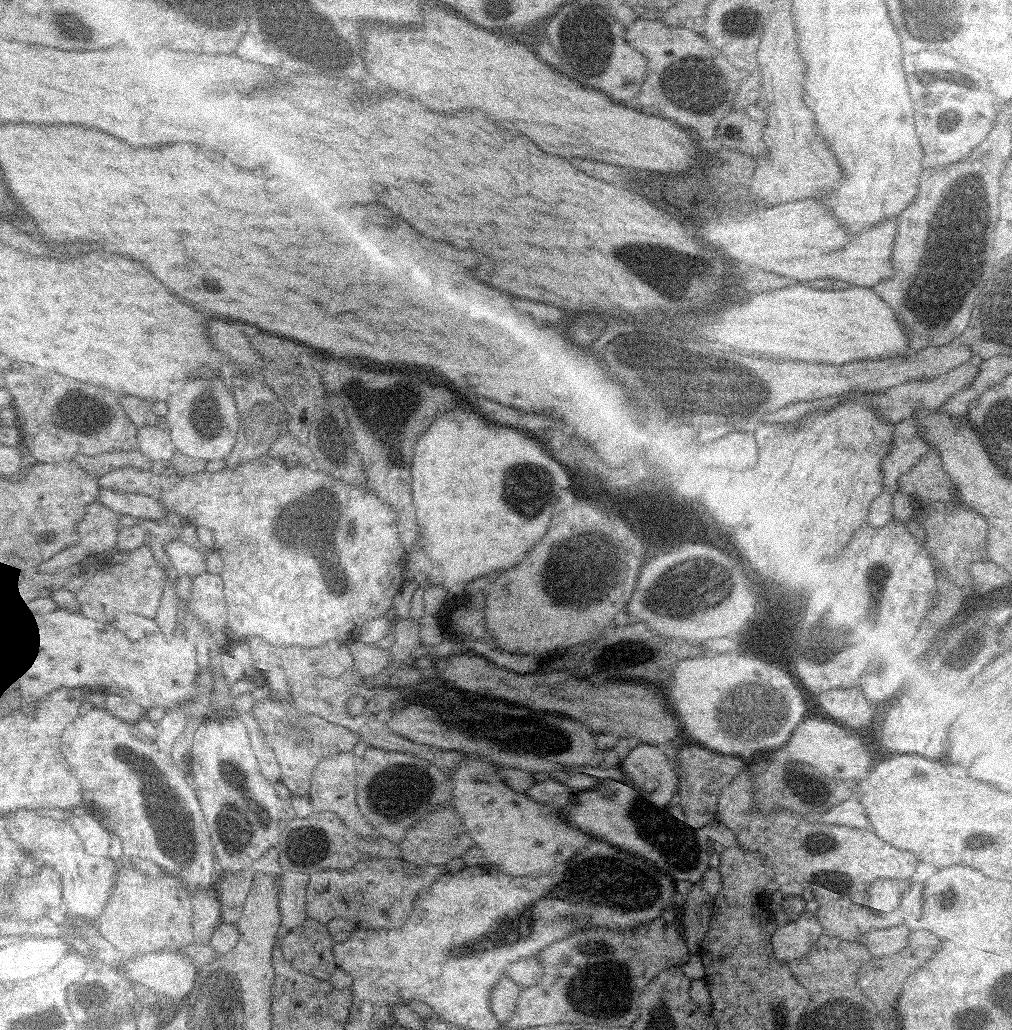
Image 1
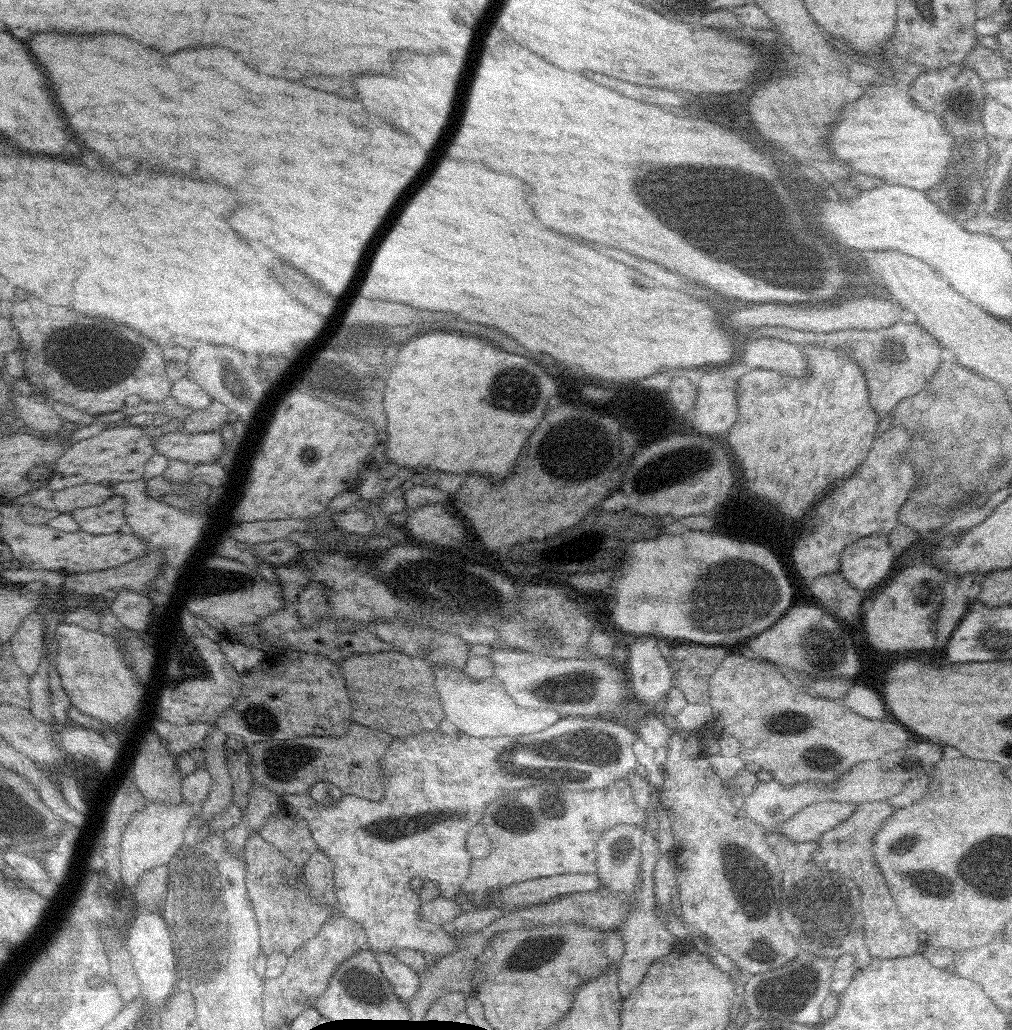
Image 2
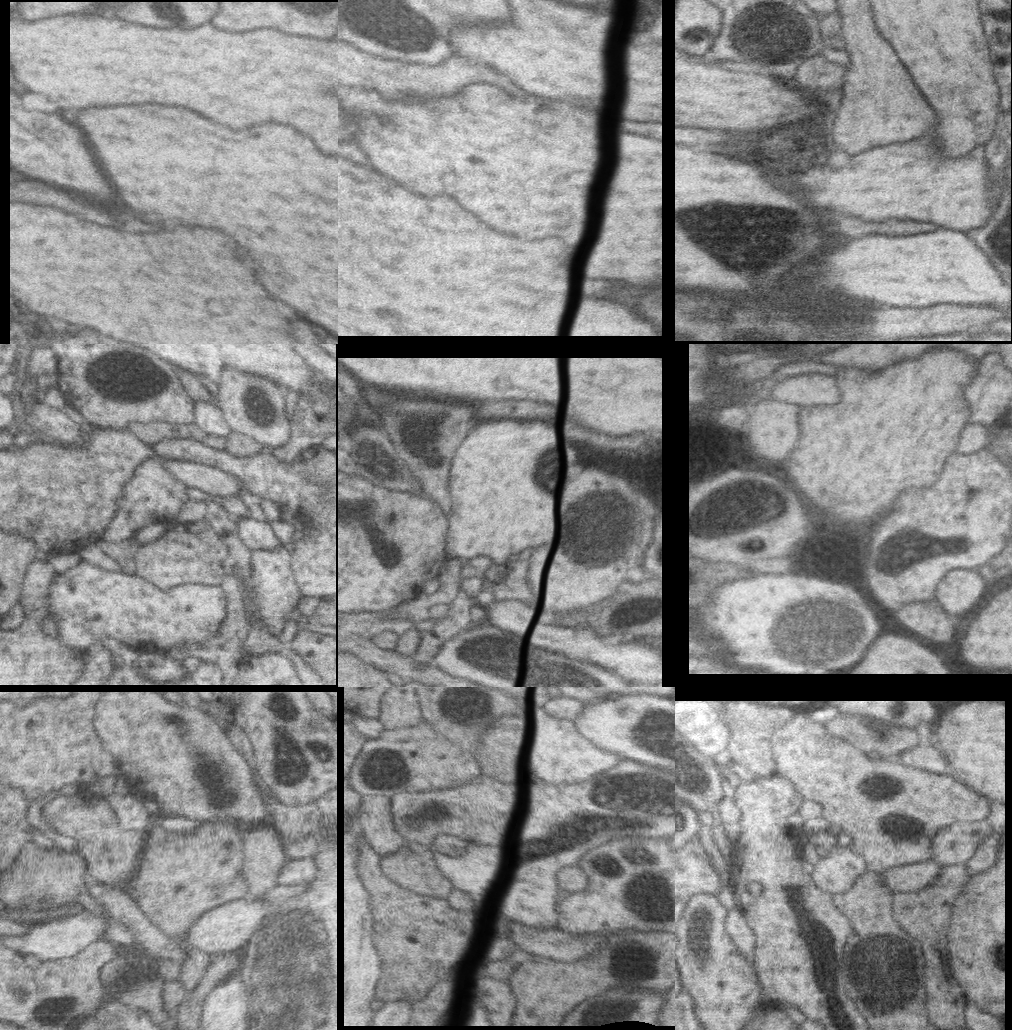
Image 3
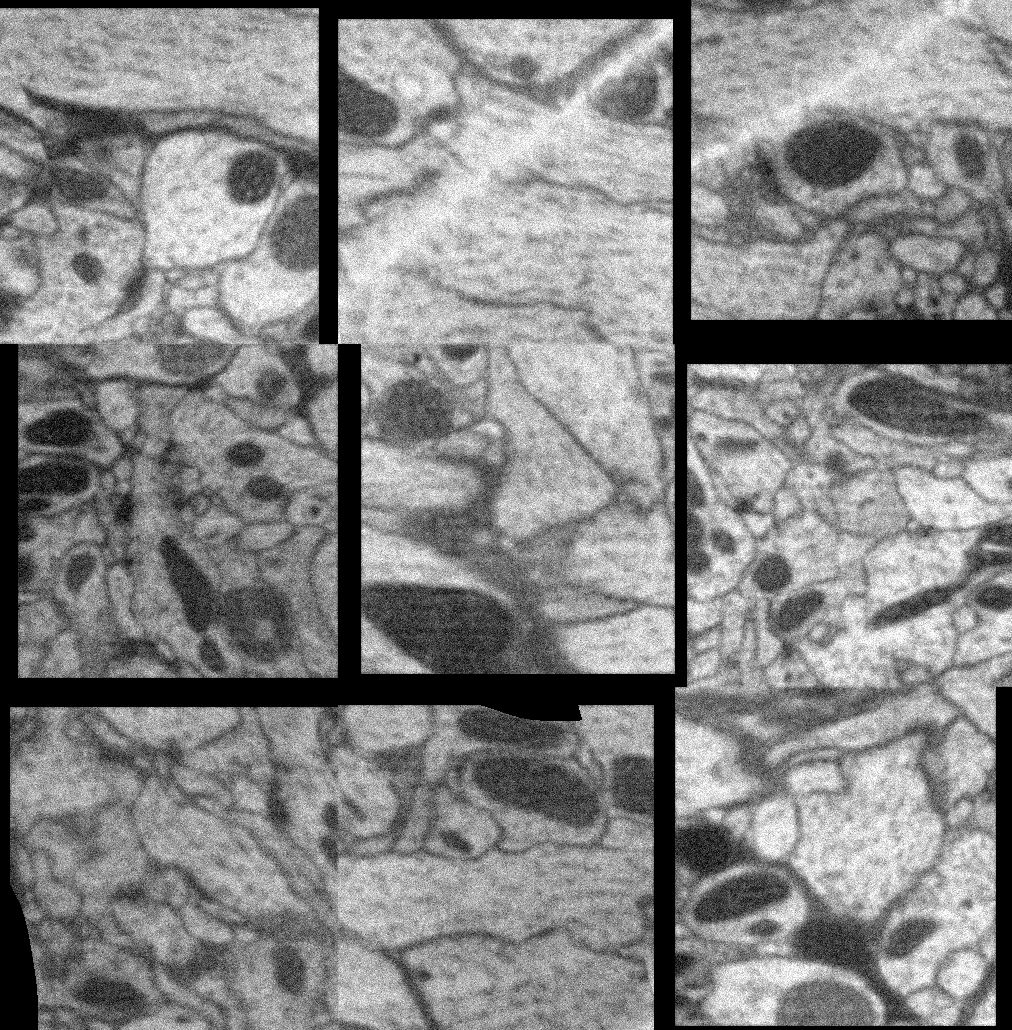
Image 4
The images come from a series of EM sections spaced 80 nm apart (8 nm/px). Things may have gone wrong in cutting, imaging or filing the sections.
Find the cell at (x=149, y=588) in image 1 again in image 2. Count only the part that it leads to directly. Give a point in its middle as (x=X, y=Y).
(x=103, y=518)

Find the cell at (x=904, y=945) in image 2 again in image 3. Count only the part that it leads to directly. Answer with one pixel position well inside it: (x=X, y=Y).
(x=925, y=914)

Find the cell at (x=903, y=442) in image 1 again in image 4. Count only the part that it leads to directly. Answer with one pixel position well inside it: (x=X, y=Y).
(x=960, y=762)

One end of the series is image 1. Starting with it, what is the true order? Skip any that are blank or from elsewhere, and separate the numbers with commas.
1, 3, 4, 2

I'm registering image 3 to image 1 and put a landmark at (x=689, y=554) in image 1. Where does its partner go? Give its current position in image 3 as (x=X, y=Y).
(x=737, y=475)

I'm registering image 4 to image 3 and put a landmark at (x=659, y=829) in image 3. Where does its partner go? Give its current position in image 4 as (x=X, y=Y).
(x=44, y=509)

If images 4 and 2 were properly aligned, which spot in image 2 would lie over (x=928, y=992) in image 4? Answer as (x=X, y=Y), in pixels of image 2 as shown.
(x=837, y=574)

